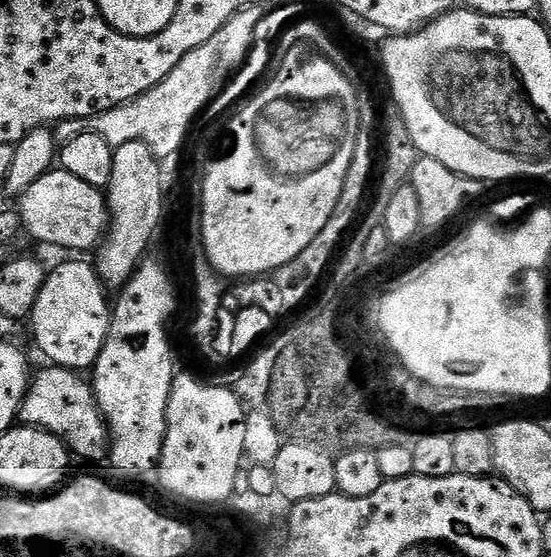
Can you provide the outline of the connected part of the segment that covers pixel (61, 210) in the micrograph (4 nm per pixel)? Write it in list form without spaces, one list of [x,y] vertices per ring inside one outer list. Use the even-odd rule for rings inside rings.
[[[50,170],[39,178],[39,182],[27,186],[19,203],[22,229],[45,244],[74,248],[77,254],[89,254],[85,252],[92,253],[107,234],[110,215],[106,193],[95,186],[87,186],[87,182],[75,178],[75,174]]]

